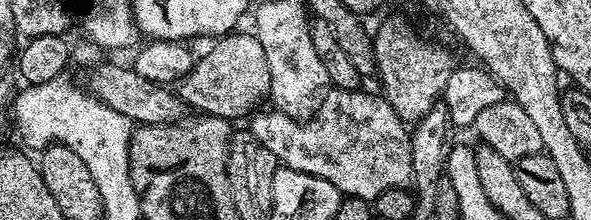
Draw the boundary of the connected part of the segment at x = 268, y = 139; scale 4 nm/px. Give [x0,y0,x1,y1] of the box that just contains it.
[251,87,412,201]

